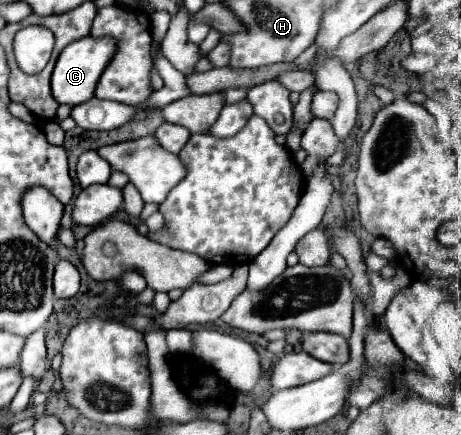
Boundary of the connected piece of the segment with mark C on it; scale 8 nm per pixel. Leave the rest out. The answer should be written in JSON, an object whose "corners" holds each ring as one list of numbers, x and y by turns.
{"corners":[[86,36,84,40,76,40,68,44,68,48,58,56,54,72,52,72,52,96,58,104,68,104,68,106,78,106,82,102,88,102,94,96,94,88,98,84,100,72,108,64,112,50,116,50,114,40,110,38,92,38]]}

